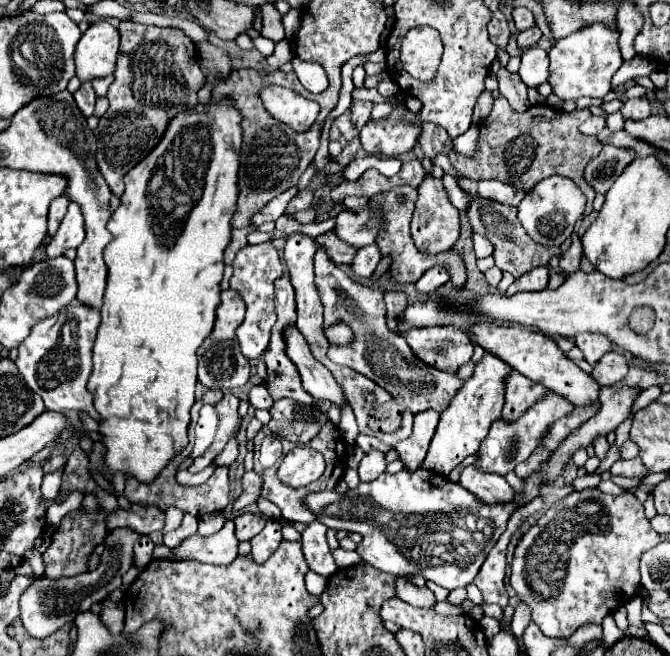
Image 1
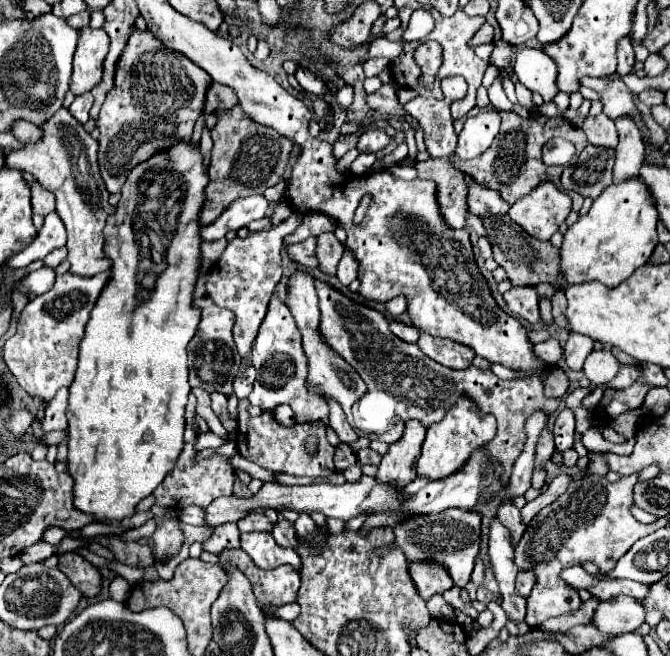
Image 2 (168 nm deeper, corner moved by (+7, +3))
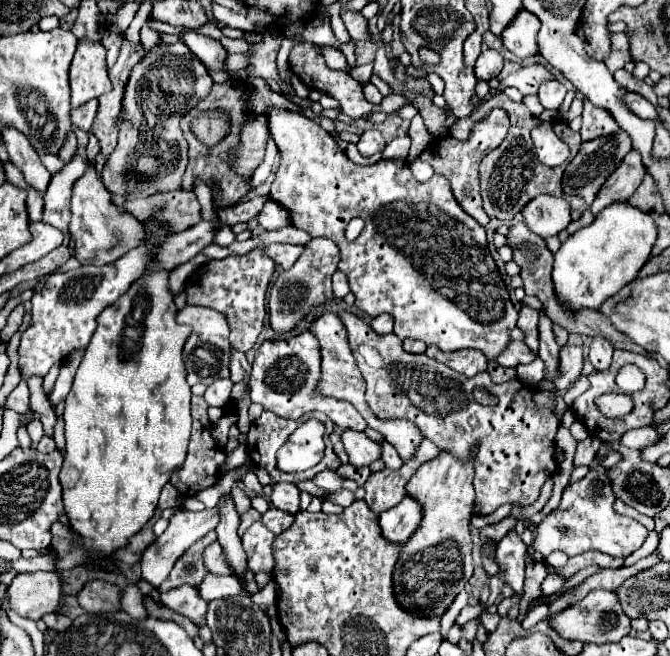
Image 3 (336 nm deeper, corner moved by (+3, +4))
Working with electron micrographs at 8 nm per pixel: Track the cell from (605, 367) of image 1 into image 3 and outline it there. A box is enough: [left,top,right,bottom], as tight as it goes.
[589,337,613,371]

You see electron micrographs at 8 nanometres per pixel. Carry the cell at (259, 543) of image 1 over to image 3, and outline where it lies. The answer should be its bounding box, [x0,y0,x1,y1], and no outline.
[243,521,275,571]

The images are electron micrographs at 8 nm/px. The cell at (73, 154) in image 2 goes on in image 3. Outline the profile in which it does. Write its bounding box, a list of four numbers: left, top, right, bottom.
[69,165,145,265]

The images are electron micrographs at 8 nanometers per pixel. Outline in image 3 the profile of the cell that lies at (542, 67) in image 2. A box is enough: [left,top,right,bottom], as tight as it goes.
[539,81,565,111]

